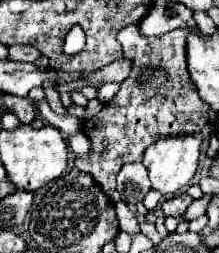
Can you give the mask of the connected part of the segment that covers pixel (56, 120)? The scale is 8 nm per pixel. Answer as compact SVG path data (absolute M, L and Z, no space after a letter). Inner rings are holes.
M46 99L37 101L37 109L39 110L42 118L50 125L59 129L64 135L69 136L73 133L82 131L82 124L80 119L70 114L57 115L48 105Z

